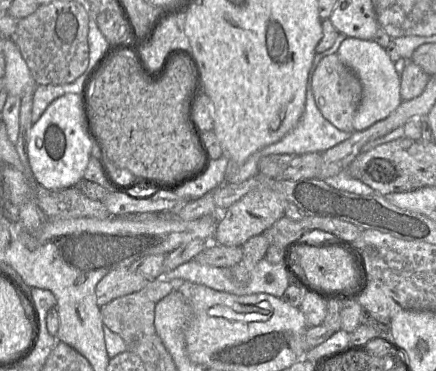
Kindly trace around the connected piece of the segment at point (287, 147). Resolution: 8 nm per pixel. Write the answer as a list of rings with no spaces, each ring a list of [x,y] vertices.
[[[310,71],[307,90],[306,90],[305,109],[299,122],[290,132],[288,132],[279,141],[273,144],[270,144],[260,149],[259,151],[257,151],[260,153],[261,158],[270,154],[301,155],[301,154],[313,153],[313,152],[323,153],[324,151],[336,146],[337,144],[351,137],[353,132],[344,132],[337,129],[328,120],[326,120],[321,114],[321,112],[319,111],[315,103],[315,99],[314,99],[312,88],[311,88],[312,75],[313,74],[311,74],[311,71]]]

